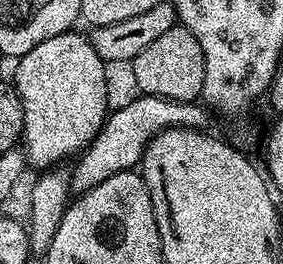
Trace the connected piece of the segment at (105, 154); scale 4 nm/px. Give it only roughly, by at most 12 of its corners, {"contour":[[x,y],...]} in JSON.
{"contour":[[142,94],[110,110],[71,167],[70,192],[134,170],[166,127],[210,112]]}

